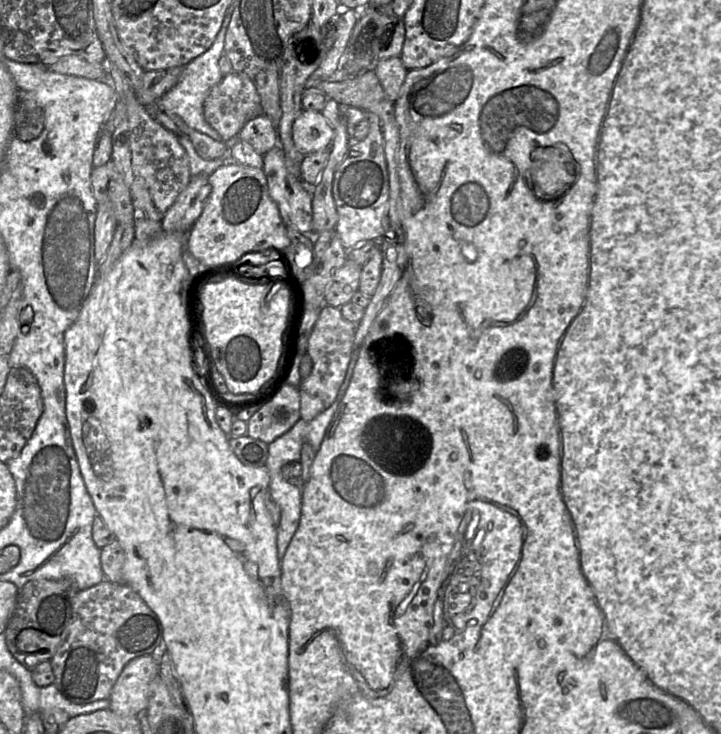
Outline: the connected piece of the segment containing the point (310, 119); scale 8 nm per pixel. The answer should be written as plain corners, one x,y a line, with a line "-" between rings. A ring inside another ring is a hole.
302,111
292,127
294,144
302,155
329,148
334,129
321,112

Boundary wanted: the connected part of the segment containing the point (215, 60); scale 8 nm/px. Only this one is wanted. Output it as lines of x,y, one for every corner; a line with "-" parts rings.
227,8
221,28
211,47
185,65
177,84
158,100
160,109
178,115
189,127
218,142
223,142
223,139
206,121
204,117
204,101
211,89
217,85
224,76
219,68
219,59
224,54
225,35
231,20
231,14
232,12
228,11

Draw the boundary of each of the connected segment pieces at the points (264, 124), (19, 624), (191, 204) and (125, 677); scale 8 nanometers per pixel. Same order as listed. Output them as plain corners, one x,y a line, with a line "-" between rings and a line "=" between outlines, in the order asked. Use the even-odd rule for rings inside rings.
260,114
249,120
237,138
250,144
261,155
265,155
278,145
277,129
265,114
=
70,579
60,580
32,580
28,581
18,592
16,607
4,632
6,645
13,657
29,670
33,670
39,663
50,661
59,646
64,642
71,620
71,602
75,594
80,591
-
33,628
48,635
48,646
37,652
23,653
18,650
16,638
21,630
=
205,174
191,176
186,188
163,214
161,220
162,231
187,233
191,229
200,217
205,202
211,193
209,176
=
152,655
130,660
123,668
109,697
109,710
118,716
145,713
151,681
159,676
159,662

